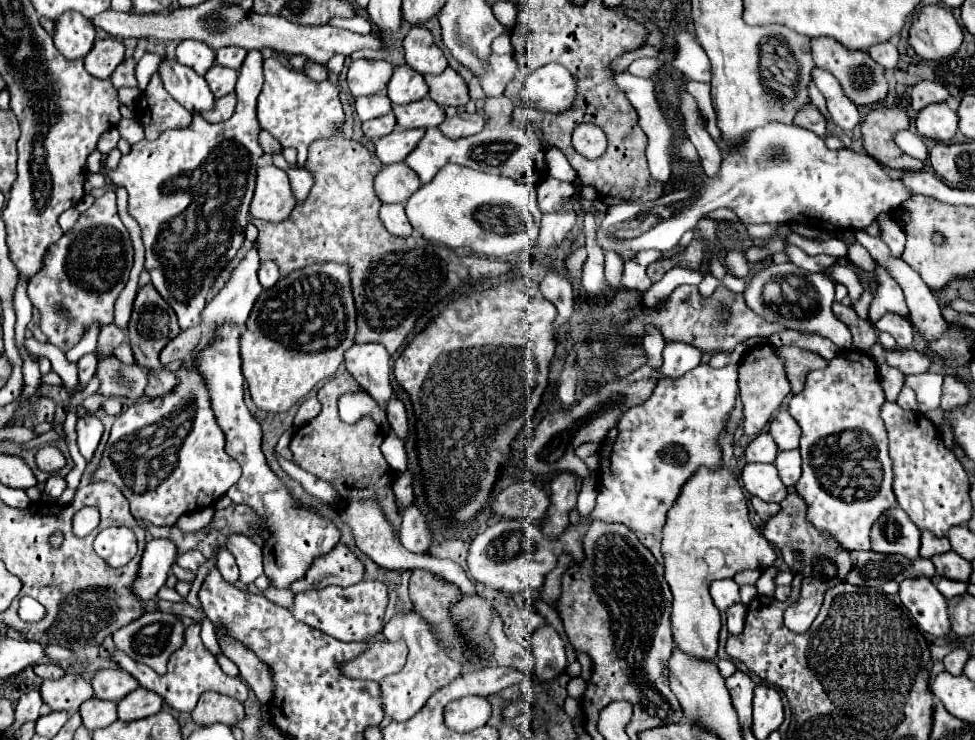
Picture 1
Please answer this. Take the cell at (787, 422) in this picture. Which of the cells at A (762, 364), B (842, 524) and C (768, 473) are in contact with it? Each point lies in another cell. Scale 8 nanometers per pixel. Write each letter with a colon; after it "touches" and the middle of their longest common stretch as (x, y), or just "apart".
A: touches (773, 413)
B: touches (796, 423)
C: apart

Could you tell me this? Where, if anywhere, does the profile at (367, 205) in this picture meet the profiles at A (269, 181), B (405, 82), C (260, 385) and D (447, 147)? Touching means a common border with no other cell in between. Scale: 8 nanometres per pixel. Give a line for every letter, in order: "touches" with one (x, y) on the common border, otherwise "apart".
A: touches (273, 221)
B: apart
C: touches (351, 285)
D: apart

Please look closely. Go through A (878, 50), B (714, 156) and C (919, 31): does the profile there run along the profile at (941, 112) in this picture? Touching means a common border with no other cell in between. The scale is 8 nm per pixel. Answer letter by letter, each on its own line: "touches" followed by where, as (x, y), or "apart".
A: apart
B: apart
C: apart

